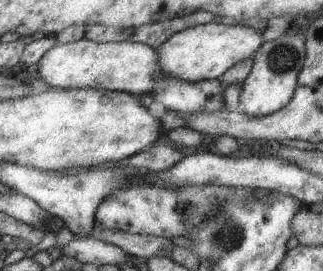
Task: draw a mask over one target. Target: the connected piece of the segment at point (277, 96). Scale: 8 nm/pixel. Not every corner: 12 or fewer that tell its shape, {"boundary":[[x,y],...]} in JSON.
{"boundary":[[305,37],[264,41],[242,84],[242,113],[258,118],[290,104]]}

